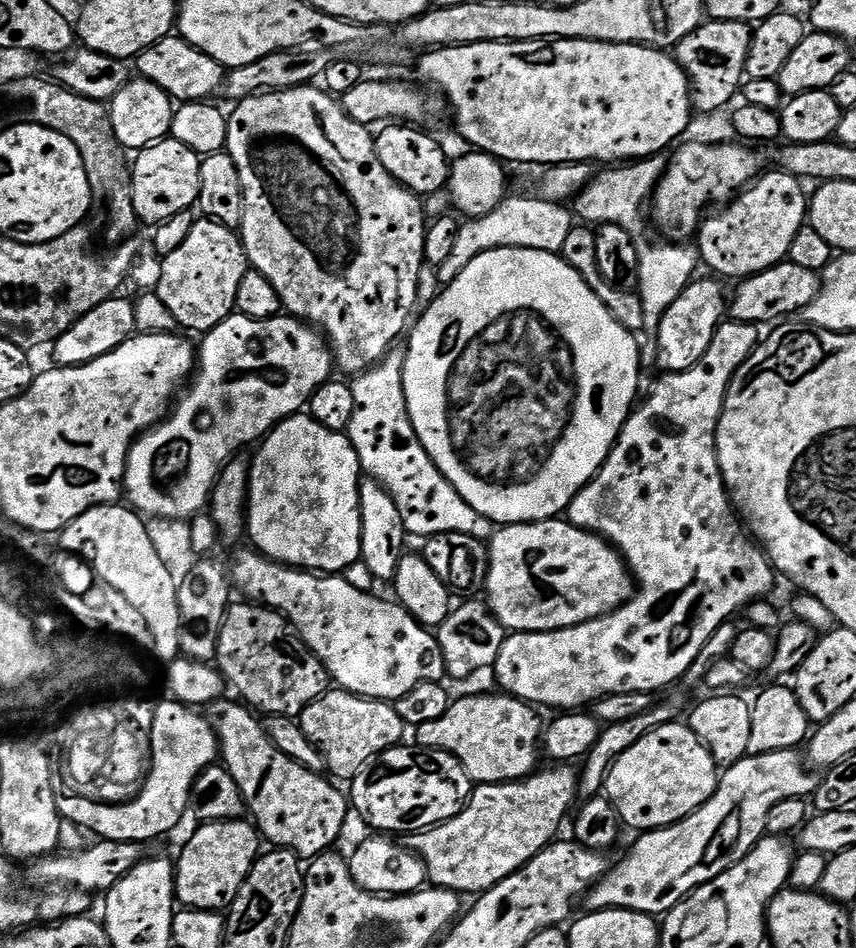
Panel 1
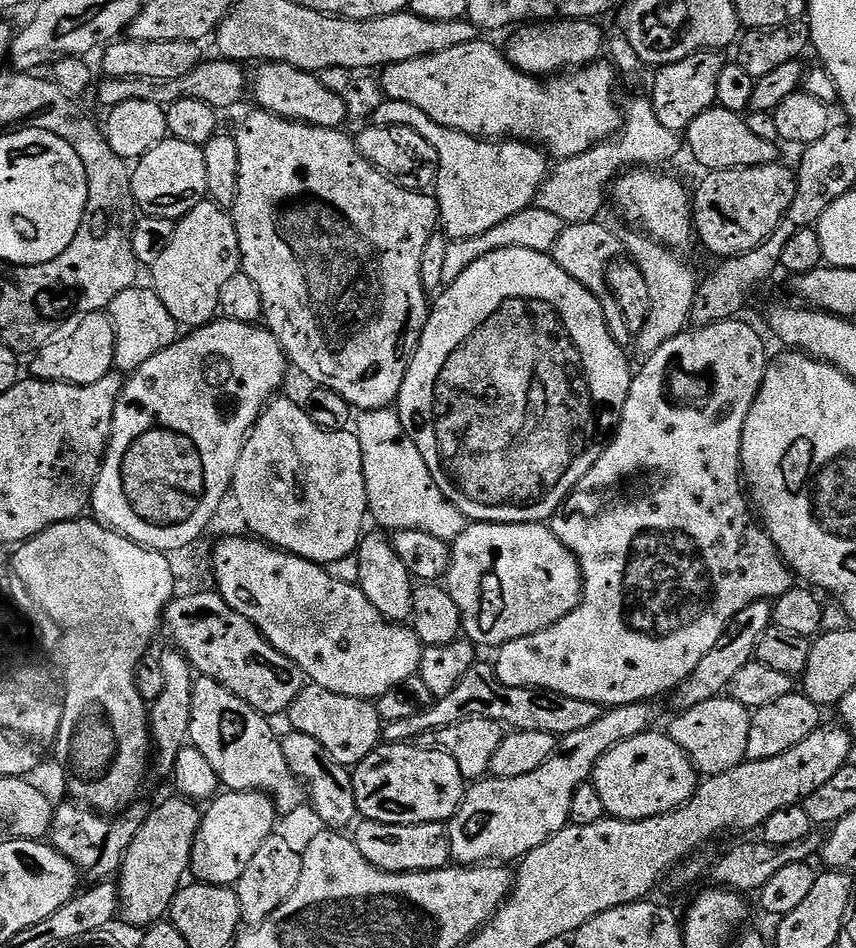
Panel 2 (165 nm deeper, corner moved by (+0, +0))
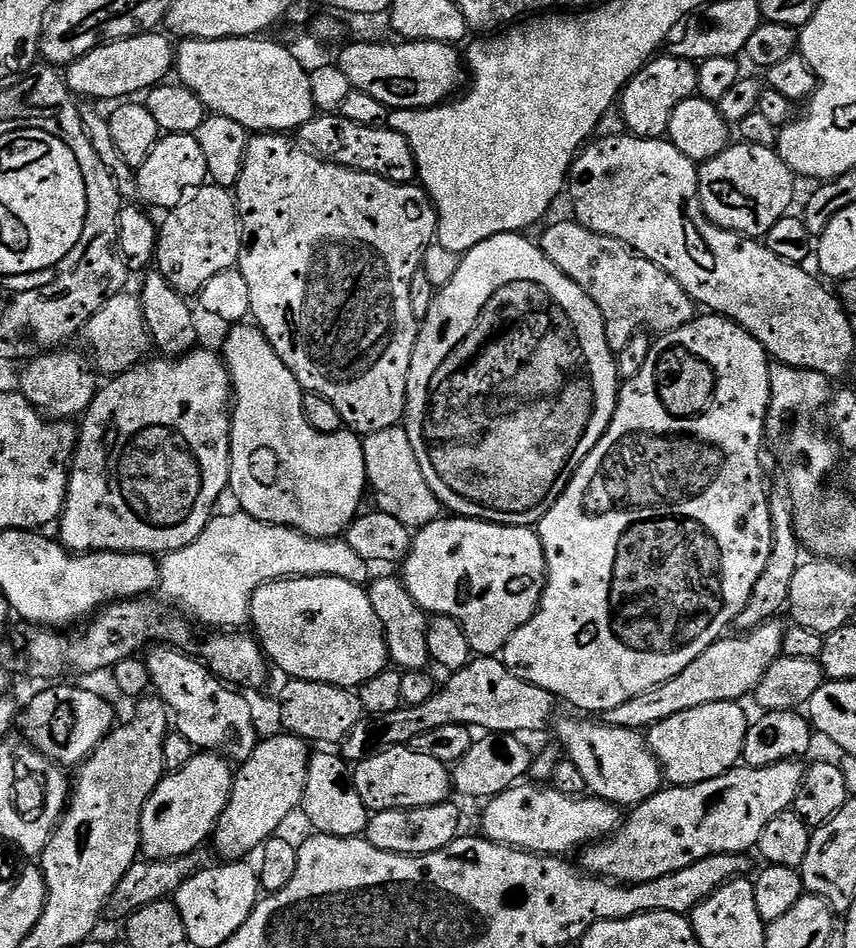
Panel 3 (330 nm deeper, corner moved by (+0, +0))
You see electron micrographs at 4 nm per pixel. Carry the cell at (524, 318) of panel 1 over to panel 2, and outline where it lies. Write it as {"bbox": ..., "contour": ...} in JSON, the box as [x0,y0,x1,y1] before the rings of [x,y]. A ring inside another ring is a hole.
{"bbox":[398,248,634,524],"contour":[[[525,248],[491,252],[486,254],[486,258],[478,258],[478,262],[466,269],[462,278],[447,285],[435,297],[424,333],[412,355],[412,361],[408,363],[406,378],[402,382],[398,401],[400,421],[406,434],[410,434],[414,446],[418,446],[422,458],[426,458],[426,466],[430,466],[430,474],[434,474],[434,482],[438,482],[442,494],[446,494],[446,498],[454,502],[454,506],[458,506],[458,510],[462,510],[469,521],[490,524],[548,522],[556,515],[560,505],[571,496],[577,482],[591,470],[594,462],[598,462],[614,429],[619,425],[620,413],[626,406],[634,375],[634,368],[628,365],[624,351],[618,342],[614,342],[602,314],[602,306],[596,301],[594,294],[574,282],[574,278],[570,278],[566,270],[552,261],[551,255]]]}

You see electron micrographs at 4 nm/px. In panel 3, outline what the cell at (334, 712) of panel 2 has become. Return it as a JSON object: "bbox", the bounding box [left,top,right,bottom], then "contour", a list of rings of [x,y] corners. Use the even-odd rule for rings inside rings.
{"bbox":[280,679,365,746],"contour":[[[289,679],[287,683],[280,692],[280,720],[284,723],[285,733],[299,736],[316,746],[340,746],[350,730],[365,719],[364,707],[355,691],[309,680]]]}

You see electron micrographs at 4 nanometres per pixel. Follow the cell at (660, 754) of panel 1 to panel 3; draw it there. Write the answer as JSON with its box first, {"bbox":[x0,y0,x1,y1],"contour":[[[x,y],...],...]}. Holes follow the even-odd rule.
{"bbox":[555,718,665,806],"contour":[[[580,718],[584,720],[564,720],[560,725],[555,725],[556,732],[560,735],[560,740],[564,743],[567,759],[578,766],[582,778],[586,778],[586,786],[589,793],[595,799],[605,800],[617,806],[635,806],[649,800],[655,792],[660,791],[665,783],[663,772],[660,770],[660,763],[656,761],[656,756],[648,746],[648,741],[635,728],[615,728],[603,722],[597,722],[592,718]]]}

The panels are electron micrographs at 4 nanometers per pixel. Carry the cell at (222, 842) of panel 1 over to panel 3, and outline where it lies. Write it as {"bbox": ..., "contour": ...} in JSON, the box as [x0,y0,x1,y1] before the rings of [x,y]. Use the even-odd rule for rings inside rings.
{"bbox":[210,734,310,862],"contour":[[[279,734],[280,736],[268,736],[257,743],[254,754],[250,754],[248,760],[243,761],[235,769],[232,777],[232,793],[228,799],[226,810],[216,823],[216,831],[210,837],[210,844],[216,847],[216,852],[224,862],[240,862],[252,851],[255,853],[266,841],[281,831],[284,819],[292,811],[299,809],[304,803],[304,791],[306,790],[306,774],[308,773],[308,757],[310,744],[307,740],[301,740],[299,736],[291,734]]]}

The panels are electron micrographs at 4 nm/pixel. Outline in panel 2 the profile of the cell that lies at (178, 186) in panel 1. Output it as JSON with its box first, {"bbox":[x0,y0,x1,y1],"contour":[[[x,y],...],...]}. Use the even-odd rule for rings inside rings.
{"bbox":[132,138,208,222],"contour":[[[171,138],[154,146],[154,150],[135,161],[132,168],[132,193],[137,209],[143,215],[166,218],[173,222],[179,220],[194,210],[194,206],[205,203],[208,195],[203,147]]]}

